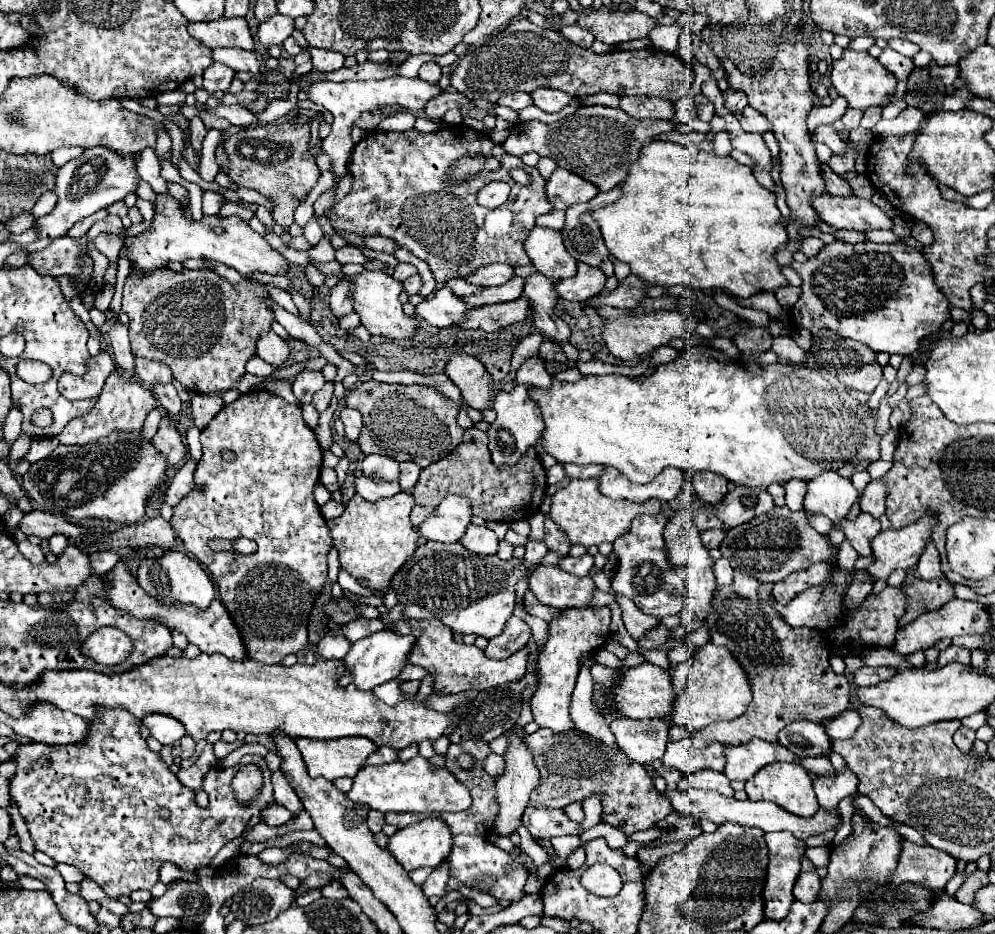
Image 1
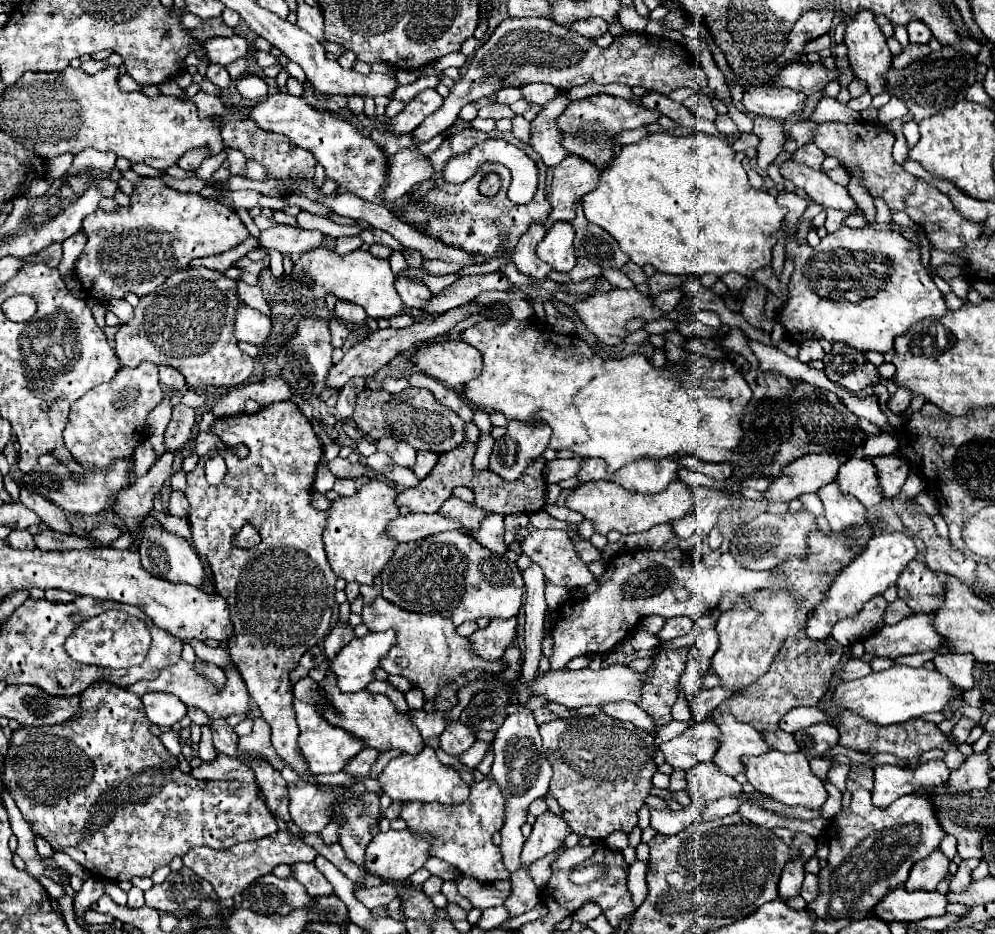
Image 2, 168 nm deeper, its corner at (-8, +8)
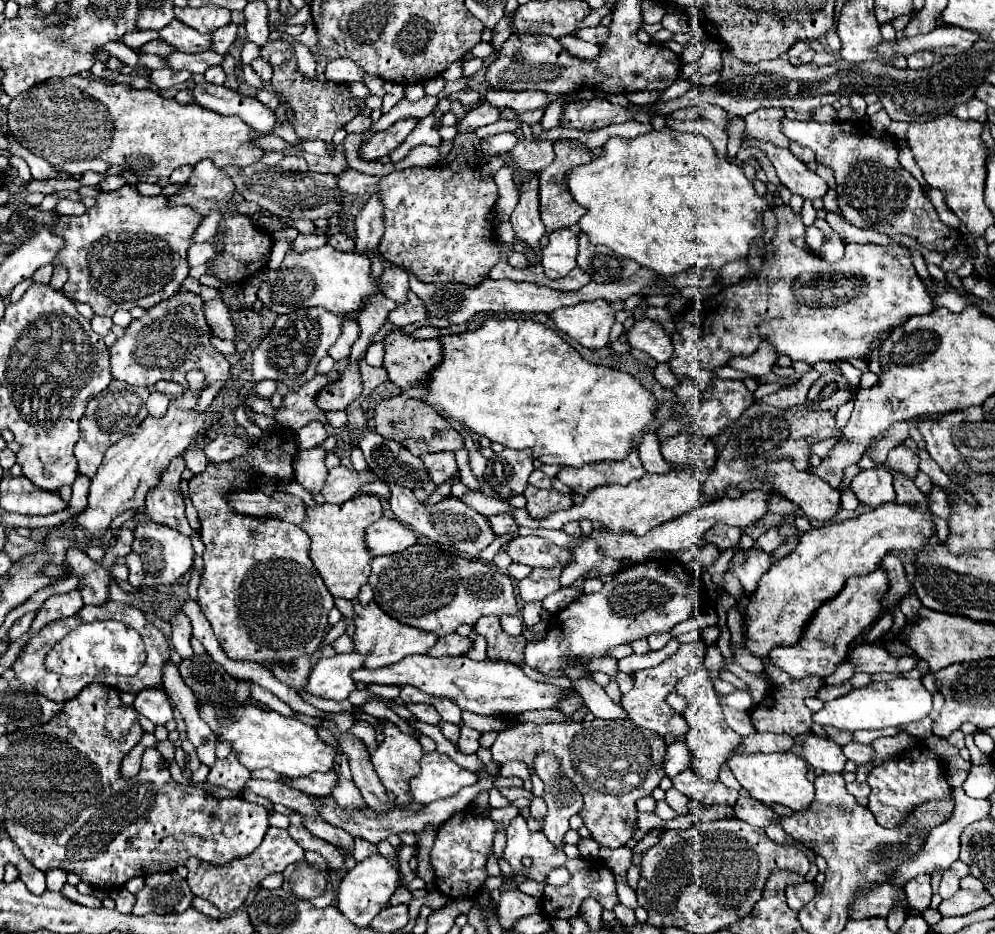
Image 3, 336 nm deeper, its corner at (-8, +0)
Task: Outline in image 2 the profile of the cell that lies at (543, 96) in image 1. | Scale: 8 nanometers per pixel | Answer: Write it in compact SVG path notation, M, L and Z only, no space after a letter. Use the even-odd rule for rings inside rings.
M528 84L528 86L522 86L520 90L526 100L530 100L532 104L540 104L540 106L544 106L546 102L558 96L558 90L554 86L544 86L544 84Z

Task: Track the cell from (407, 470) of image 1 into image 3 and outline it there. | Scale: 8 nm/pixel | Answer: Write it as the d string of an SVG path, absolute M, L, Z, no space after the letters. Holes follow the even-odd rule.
M454 452L424 454L424 456L422 456L422 462L424 462L426 470L428 470L430 480L432 480L436 486L438 486L438 484L442 484L444 480L448 480L450 476L454 476L454 474L458 472Z

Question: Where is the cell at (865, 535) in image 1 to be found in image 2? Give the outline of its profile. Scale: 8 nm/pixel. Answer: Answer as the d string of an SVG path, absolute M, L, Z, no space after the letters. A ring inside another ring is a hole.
M836 482L822 486L816 494L824 504L824 516L832 532L844 532L852 526L862 526L870 522L866 516L866 508L860 506L856 498L842 492Z

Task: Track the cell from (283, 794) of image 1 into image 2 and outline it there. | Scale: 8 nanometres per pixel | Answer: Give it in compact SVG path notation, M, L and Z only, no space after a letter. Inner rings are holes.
M296 782L290 790L290 816L304 832L322 832L332 822L336 796L324 792L318 784Z

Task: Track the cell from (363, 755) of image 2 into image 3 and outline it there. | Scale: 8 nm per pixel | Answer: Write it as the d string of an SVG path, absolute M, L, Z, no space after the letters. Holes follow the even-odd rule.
M332 770L332 772L326 772L326 774L310 774L308 778L286 778L288 784L300 792L306 792L306 794L312 794L312 796L328 796L332 794L332 788L336 786L338 782L338 774Z

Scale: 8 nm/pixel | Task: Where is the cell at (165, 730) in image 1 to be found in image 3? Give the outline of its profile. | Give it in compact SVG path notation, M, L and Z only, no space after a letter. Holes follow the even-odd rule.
M148 688L138 692L134 708L156 726L166 726L170 720L174 720L174 708L164 690L158 688Z

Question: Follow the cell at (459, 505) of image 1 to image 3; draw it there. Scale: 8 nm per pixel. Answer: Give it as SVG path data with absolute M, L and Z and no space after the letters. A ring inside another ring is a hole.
M386 516L374 522L366 534L366 544L374 556L396 554L400 550L406 550L408 546L414 546L416 542L418 536L412 530L408 530L408 526L404 526L396 518L386 518Z

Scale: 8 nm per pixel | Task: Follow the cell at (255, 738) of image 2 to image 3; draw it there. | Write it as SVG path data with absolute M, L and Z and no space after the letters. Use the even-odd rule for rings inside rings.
M230 754L224 760L216 760L206 782L210 786L222 786L228 790L242 790L246 780L250 780L250 770L240 766L240 762L236 762L236 756Z

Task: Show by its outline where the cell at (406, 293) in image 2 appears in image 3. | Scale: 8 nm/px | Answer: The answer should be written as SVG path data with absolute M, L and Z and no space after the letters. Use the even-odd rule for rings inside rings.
M390 268L382 272L382 282L384 282L384 294L392 298L396 304L408 302L408 274L398 268Z

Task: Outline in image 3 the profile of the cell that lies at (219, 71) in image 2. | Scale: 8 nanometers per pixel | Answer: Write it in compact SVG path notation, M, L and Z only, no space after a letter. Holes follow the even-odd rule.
M212 66L212 68L208 68L204 76L206 76L206 82L216 84L216 86L224 86L224 82L226 82L226 74L224 74L222 66Z

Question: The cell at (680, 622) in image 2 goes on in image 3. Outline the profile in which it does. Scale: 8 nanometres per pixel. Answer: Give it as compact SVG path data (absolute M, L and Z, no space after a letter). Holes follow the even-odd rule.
M658 632L658 634L650 634L650 636L648 636L648 642L650 642L650 648L652 648L652 650L664 648L670 640L672 640L672 634L670 634L670 632Z

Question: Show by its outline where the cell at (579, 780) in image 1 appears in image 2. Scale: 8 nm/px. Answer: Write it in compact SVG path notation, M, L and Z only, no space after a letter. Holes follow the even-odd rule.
M574 714L574 716L566 718L566 720L546 722L546 724L540 726L540 736L542 736L542 746L544 746L546 752L548 752L548 762L550 762L552 770L554 770L554 776L552 776L552 782L550 782L550 794L558 800L560 808L564 808L566 814L572 816L570 820L564 818L564 820L572 826L572 832L576 832L578 836L588 836L588 838L592 838L592 840L604 840L608 834L612 834L612 832L616 832L616 830L620 830L620 832L624 832L624 834L630 834L632 828L636 826L638 810L642 808L642 804L644 804L644 800L648 798L648 792L650 792L650 788L652 788L652 776L656 774L656 762L654 762L656 744L654 744L654 740L652 740L652 736L650 736L646 730L636 728L636 726L630 724L630 722L620 722L620 720L610 718L610 716L606 716L606 714L596 714L596 716L578 716L578 714Z

